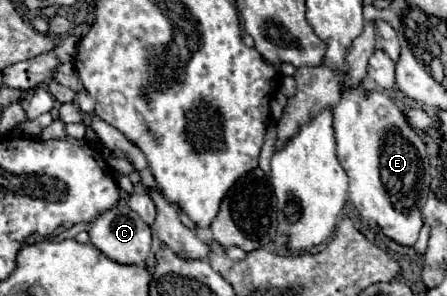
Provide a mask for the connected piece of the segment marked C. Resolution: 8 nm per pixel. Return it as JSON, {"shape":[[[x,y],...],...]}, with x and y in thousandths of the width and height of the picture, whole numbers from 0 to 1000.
{"shape":[[[262,689],[208,743],[208,764],[199,777],[199,818],[253,885],[315,899],[338,845],[338,770],[289,696]]]}

